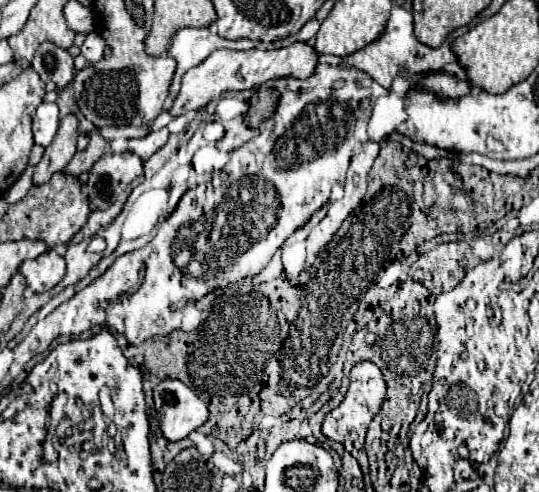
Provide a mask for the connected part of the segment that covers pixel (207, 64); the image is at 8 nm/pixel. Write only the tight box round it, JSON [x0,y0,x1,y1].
[169,42,317,116]

